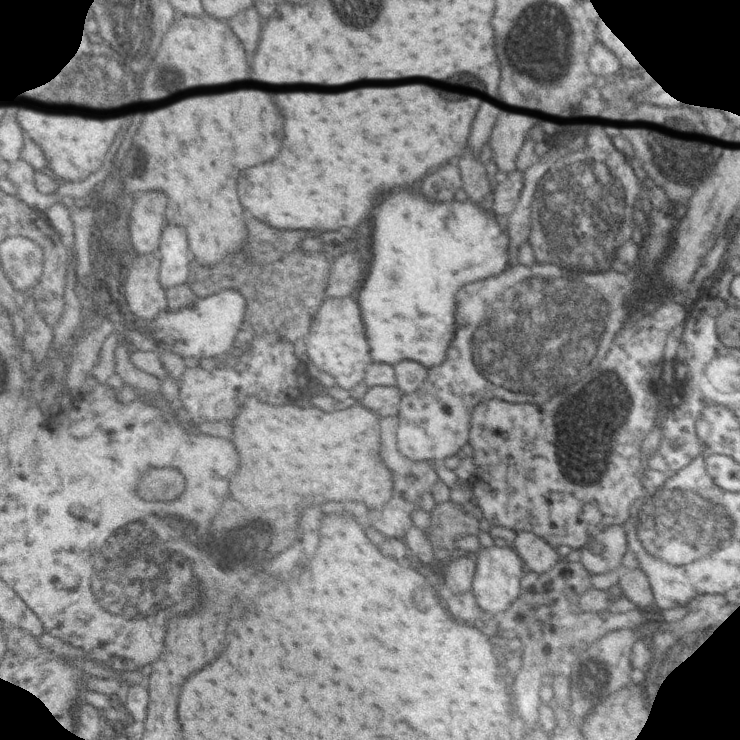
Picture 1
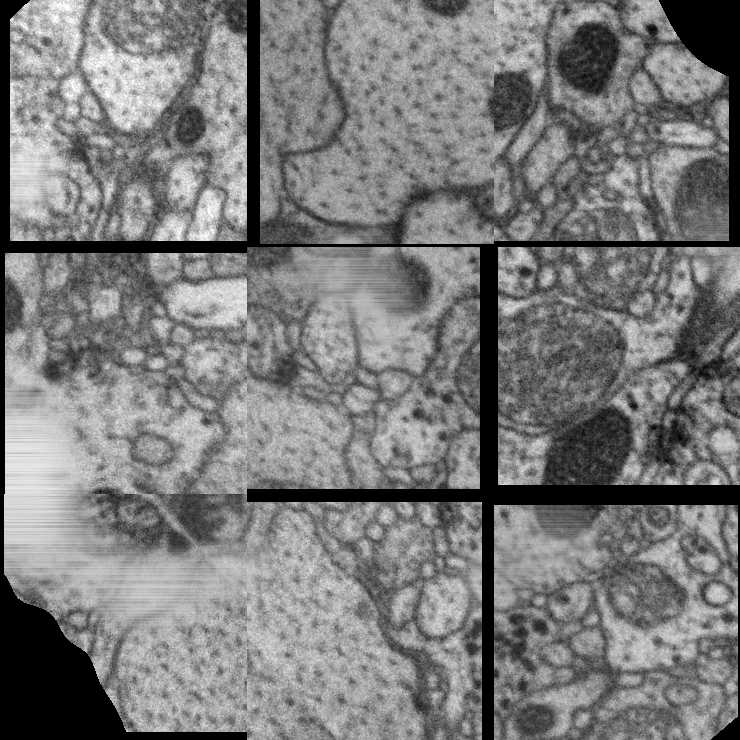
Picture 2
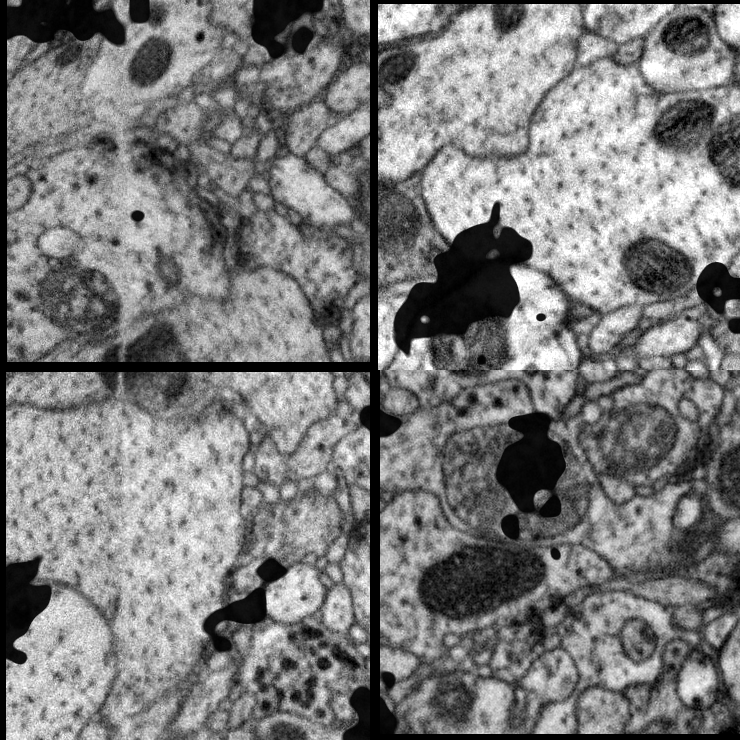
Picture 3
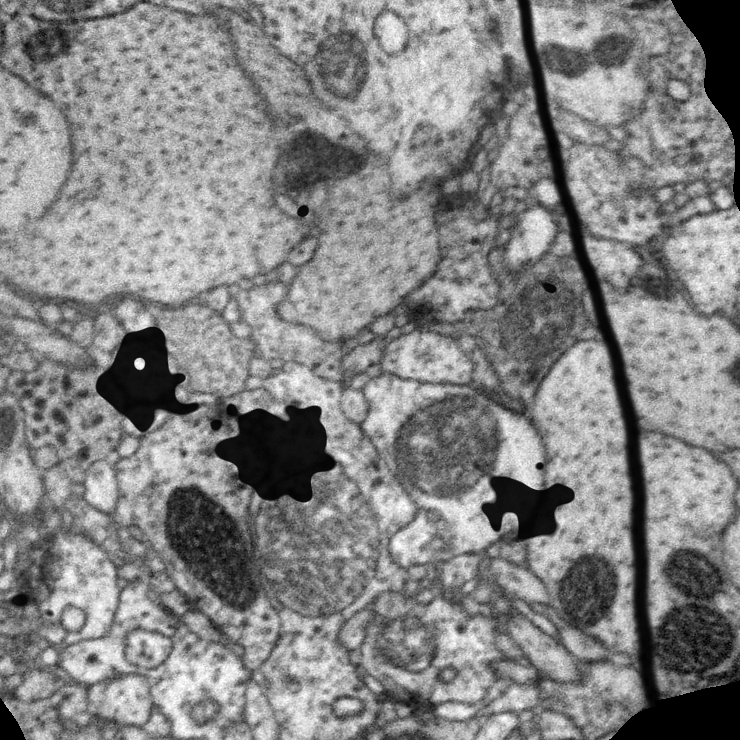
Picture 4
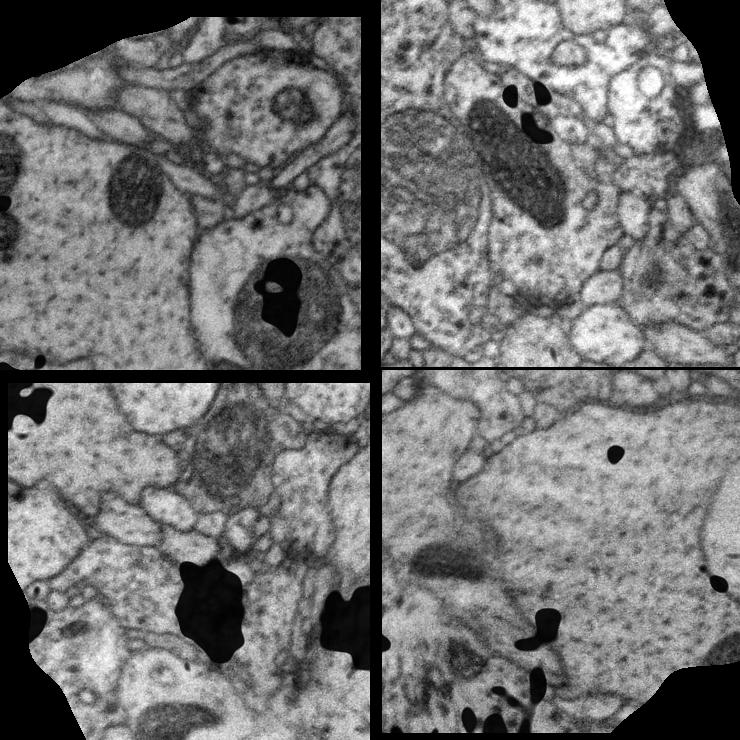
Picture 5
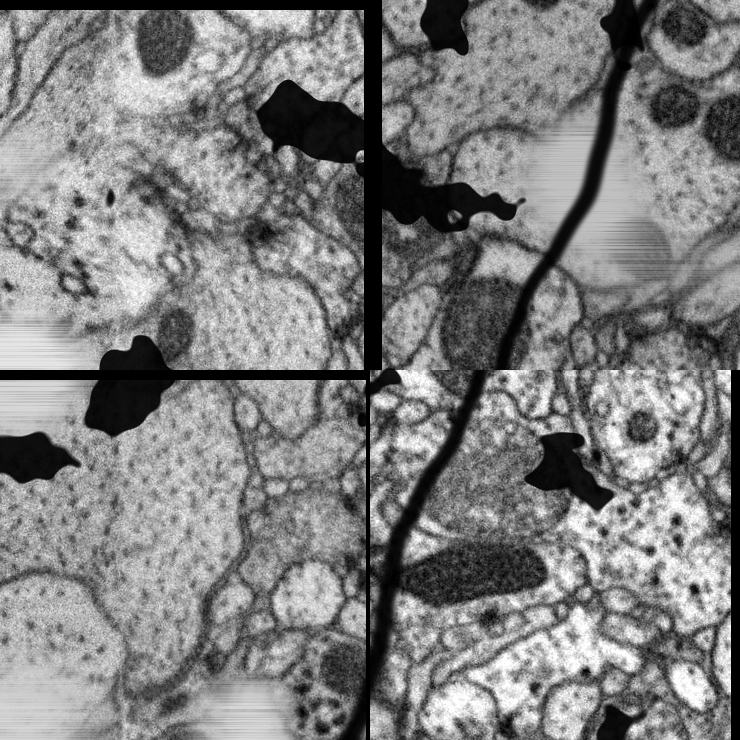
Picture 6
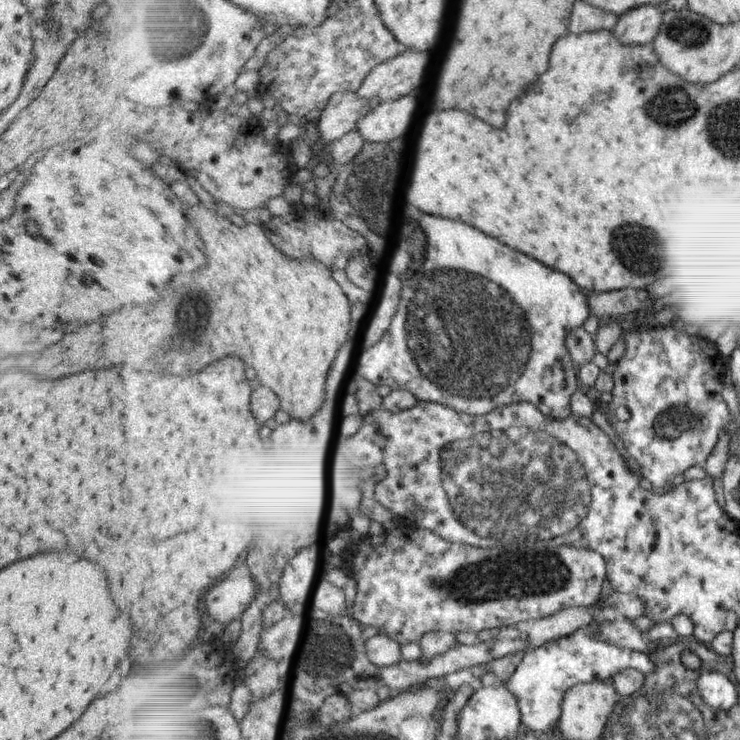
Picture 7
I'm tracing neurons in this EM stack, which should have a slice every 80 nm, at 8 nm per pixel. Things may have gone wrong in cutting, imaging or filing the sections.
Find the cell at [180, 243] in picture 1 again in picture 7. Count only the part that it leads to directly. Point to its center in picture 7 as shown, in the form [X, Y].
[394, 119]

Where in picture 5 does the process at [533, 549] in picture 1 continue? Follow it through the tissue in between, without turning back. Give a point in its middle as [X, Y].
[606, 285]

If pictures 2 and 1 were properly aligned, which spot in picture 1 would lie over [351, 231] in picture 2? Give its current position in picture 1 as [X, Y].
[313, 232]

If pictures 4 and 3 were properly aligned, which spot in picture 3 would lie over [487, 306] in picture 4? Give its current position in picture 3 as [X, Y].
[355, 245]

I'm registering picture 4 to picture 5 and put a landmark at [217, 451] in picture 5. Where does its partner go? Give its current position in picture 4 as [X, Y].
[555, 318]

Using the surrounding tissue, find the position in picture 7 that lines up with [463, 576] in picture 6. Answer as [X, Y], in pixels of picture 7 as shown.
[485, 582]

